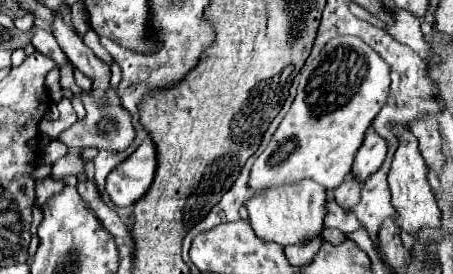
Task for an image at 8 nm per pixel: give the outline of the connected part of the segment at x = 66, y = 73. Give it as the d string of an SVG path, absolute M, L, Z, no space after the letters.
M67 62L65 66L61 66L61 68L59 68L59 72L61 86L63 86L63 88L70 89L75 96L78 96L82 92L82 89L79 88L75 82L74 73L73 70L71 70L71 64Z

